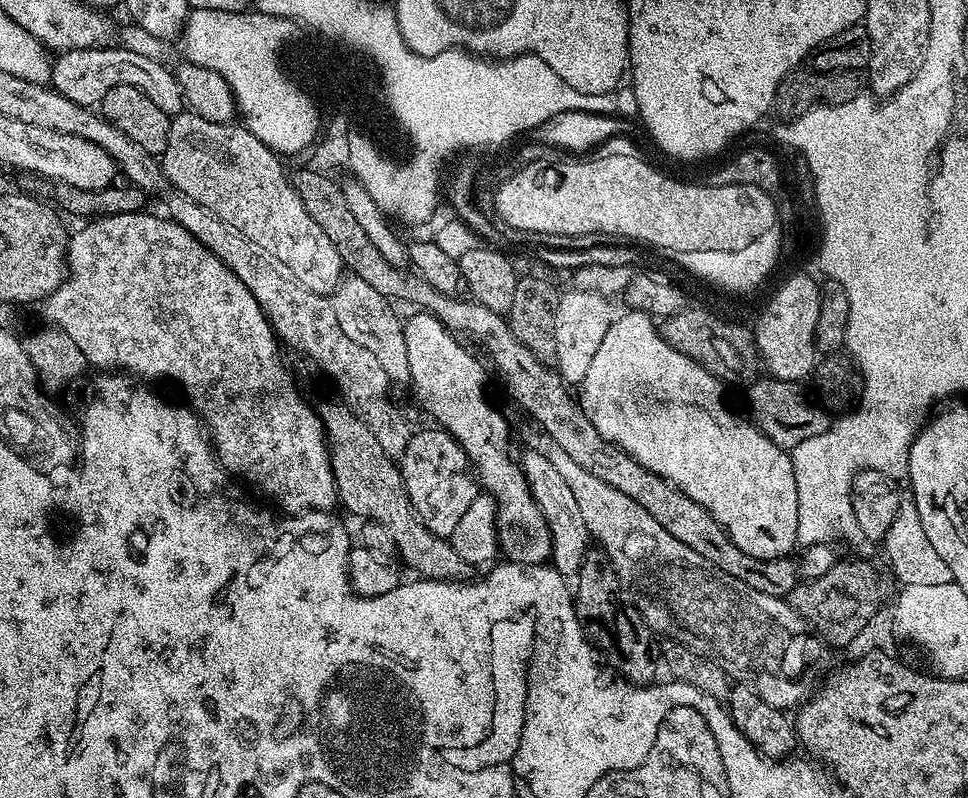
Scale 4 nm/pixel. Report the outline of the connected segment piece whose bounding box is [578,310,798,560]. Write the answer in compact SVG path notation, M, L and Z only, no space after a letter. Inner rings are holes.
M625 311L625 316L617 315L612 321L610 330L606 330L606 338L602 338L602 346L598 346L598 354L590 361L590 366L586 369L586 378L578 386L578 403L580 409L590 418L594 430L602 434L602 438L617 445L626 454L634 457L638 463L648 468L654 474L667 480L675 489L680 489L685 495L689 496L694 502L704 507L710 515L728 532L731 538L738 546L739 550L745 551L746 554L753 555L754 558L762 560L778 559L787 557L792 547L798 544L796 535L798 534L798 486L794 478L794 466L792 457L785 449L779 448L770 438L761 434L759 428L752 423L751 419L735 416L730 409L724 405L724 392L721 381L716 379L706 371L696 361L692 361L684 354L674 350L660 337L657 325L653 317L647 312Z

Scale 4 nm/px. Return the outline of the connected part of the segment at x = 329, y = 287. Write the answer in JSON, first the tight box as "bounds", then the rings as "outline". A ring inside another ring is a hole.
{"bounds":[160,110,344,297],"outline":[[[185,110],[173,117],[170,126],[170,137],[167,150],[160,158],[160,170],[167,180],[176,188],[179,195],[194,199],[200,206],[205,206],[233,226],[236,233],[249,238],[262,250],[269,251],[274,258],[279,258],[293,271],[302,286],[313,290],[319,296],[329,297],[340,285],[344,274],[344,263],[341,255],[322,228],[307,213],[291,179],[280,164],[279,155],[268,148],[253,132],[242,124],[210,122],[191,110]]]}

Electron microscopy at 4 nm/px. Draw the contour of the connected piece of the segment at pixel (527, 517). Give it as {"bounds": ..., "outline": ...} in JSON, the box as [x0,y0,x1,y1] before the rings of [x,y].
{"bounds":[404,310,552,566],"outline":[[[423,310],[417,311],[417,316],[407,317],[404,326],[404,337],[406,338],[406,355],[410,358],[410,387],[416,391],[416,396],[420,399],[420,404],[433,416],[435,423],[439,427],[443,428],[445,432],[448,432],[458,443],[462,446],[462,450],[468,455],[468,463],[474,469],[475,475],[478,477],[479,483],[482,485],[483,491],[487,495],[491,496],[496,502],[496,543],[498,545],[499,551],[502,553],[503,559],[505,561],[511,562],[513,564],[519,564],[521,566],[540,566],[545,562],[551,561],[552,559],[552,530],[550,527],[549,517],[544,517],[544,512],[540,509],[540,504],[538,501],[532,497],[532,492],[528,489],[528,480],[524,477],[524,472],[519,468],[518,465],[512,461],[512,456],[510,453],[504,449],[504,444],[500,440],[504,440],[508,436],[508,424],[504,421],[504,416],[499,412],[498,409],[492,408],[492,404],[488,401],[488,396],[484,393],[484,368],[459,344],[457,337],[453,335],[449,329],[445,328],[443,322],[432,315],[431,312],[425,312]]]}

